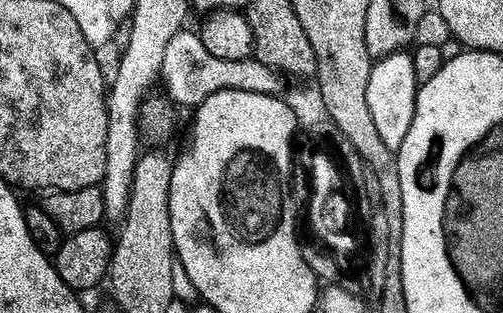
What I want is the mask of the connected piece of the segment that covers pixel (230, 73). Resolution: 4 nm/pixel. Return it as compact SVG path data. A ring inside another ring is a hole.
M182 30L170 38L165 46L161 84L164 84L166 95L176 105L191 104L197 106L205 102L213 94L221 90L245 90L246 92L278 93L280 73L273 68L266 68L261 61L248 58L246 60L230 60L217 58L201 46L198 31Z

